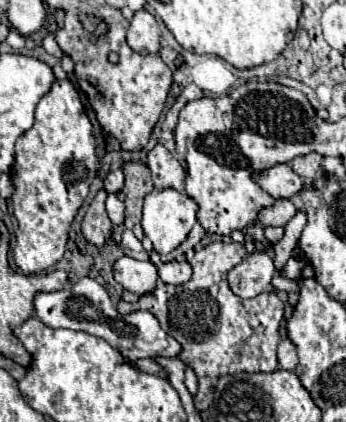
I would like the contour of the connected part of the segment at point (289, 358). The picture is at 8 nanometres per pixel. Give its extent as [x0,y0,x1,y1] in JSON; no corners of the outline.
[277,338,297,370]

